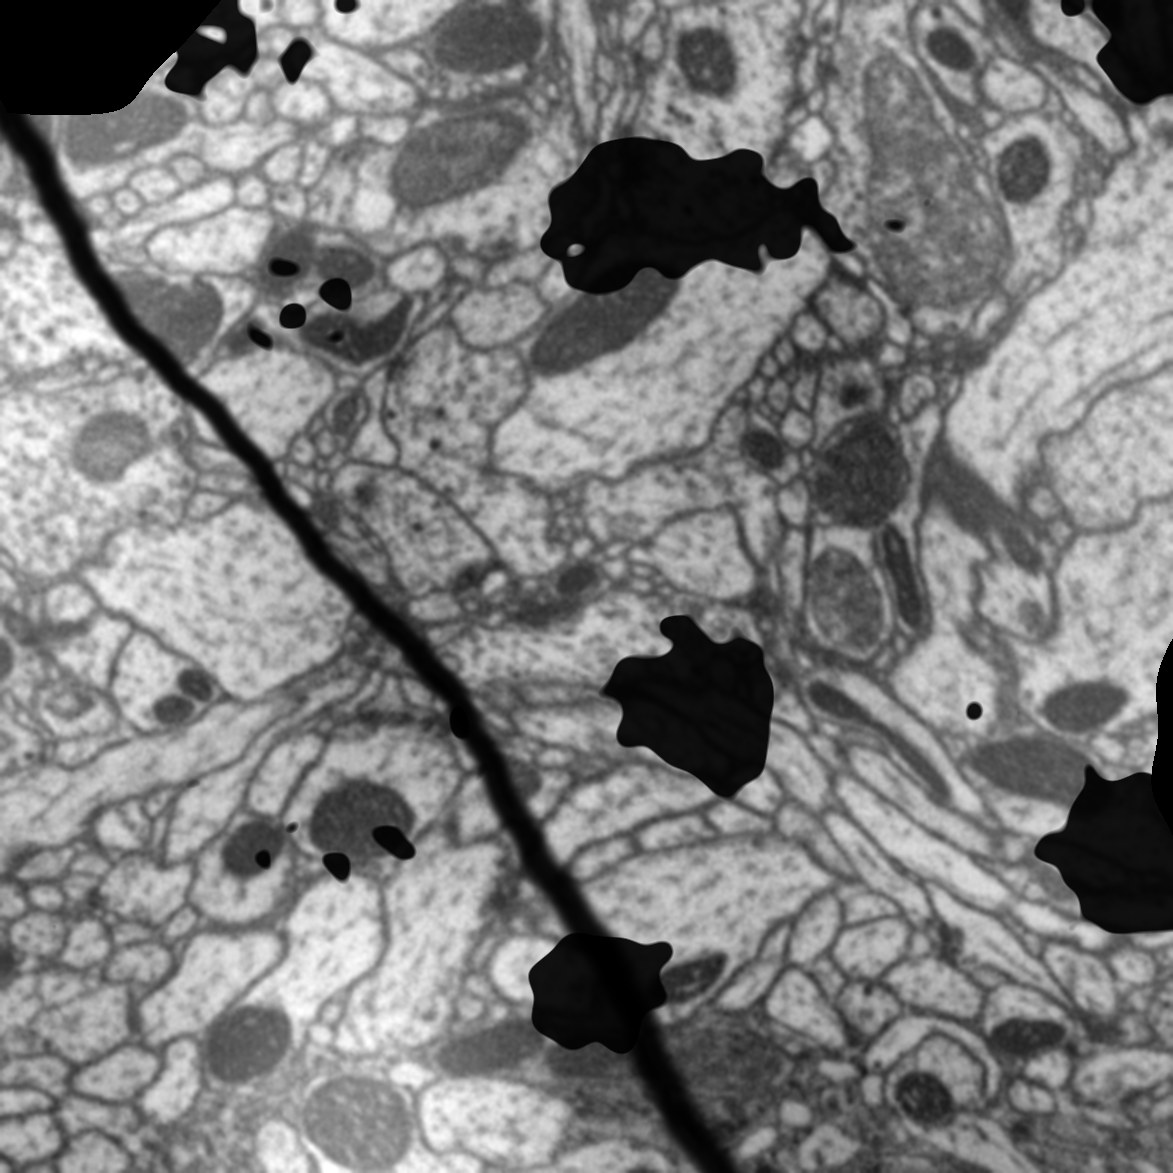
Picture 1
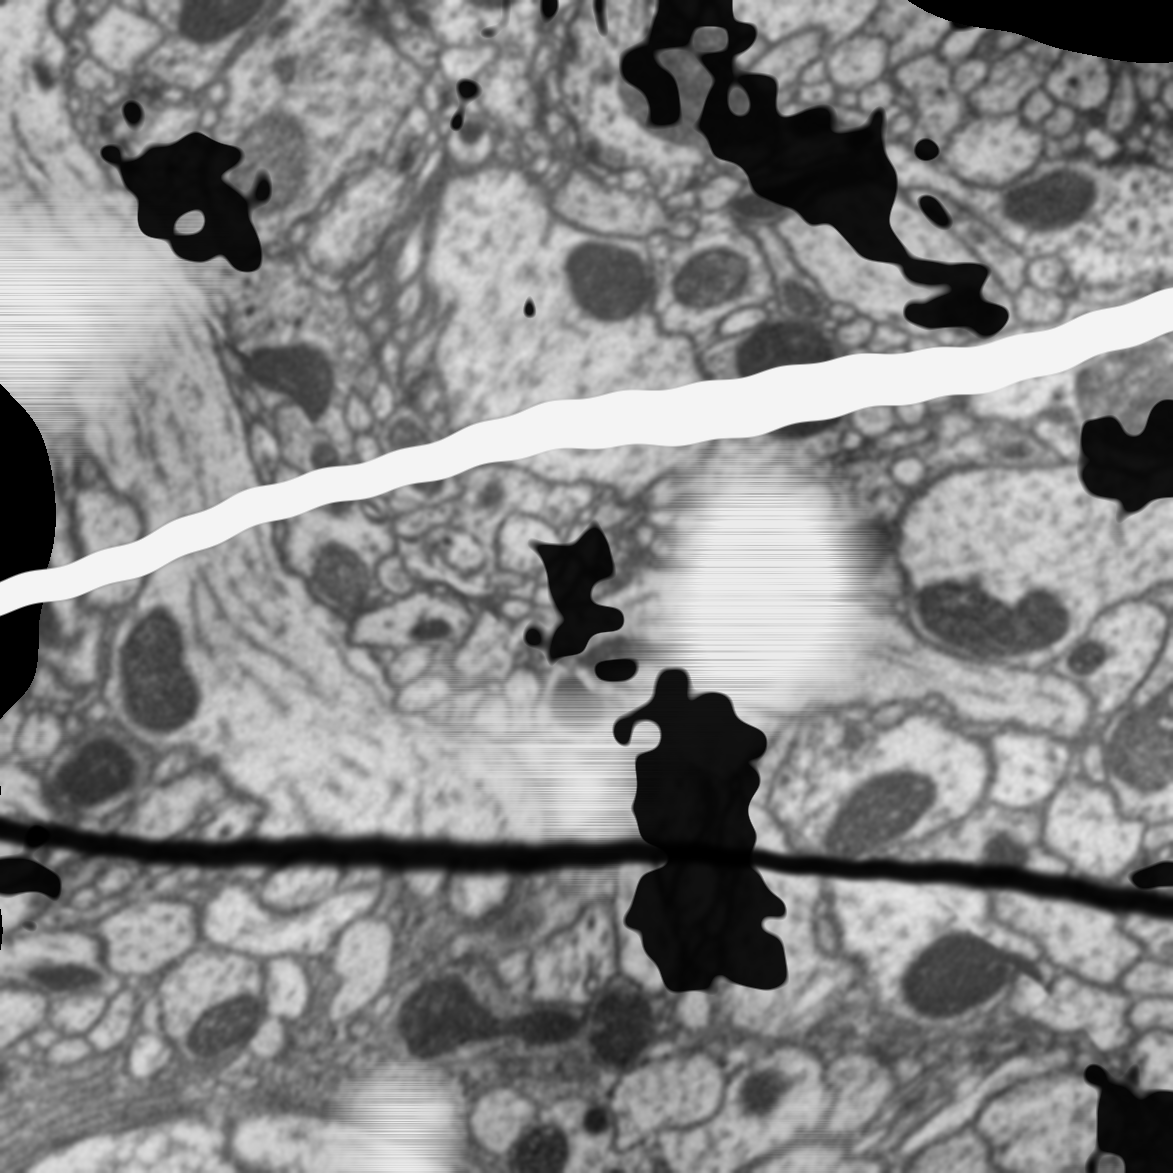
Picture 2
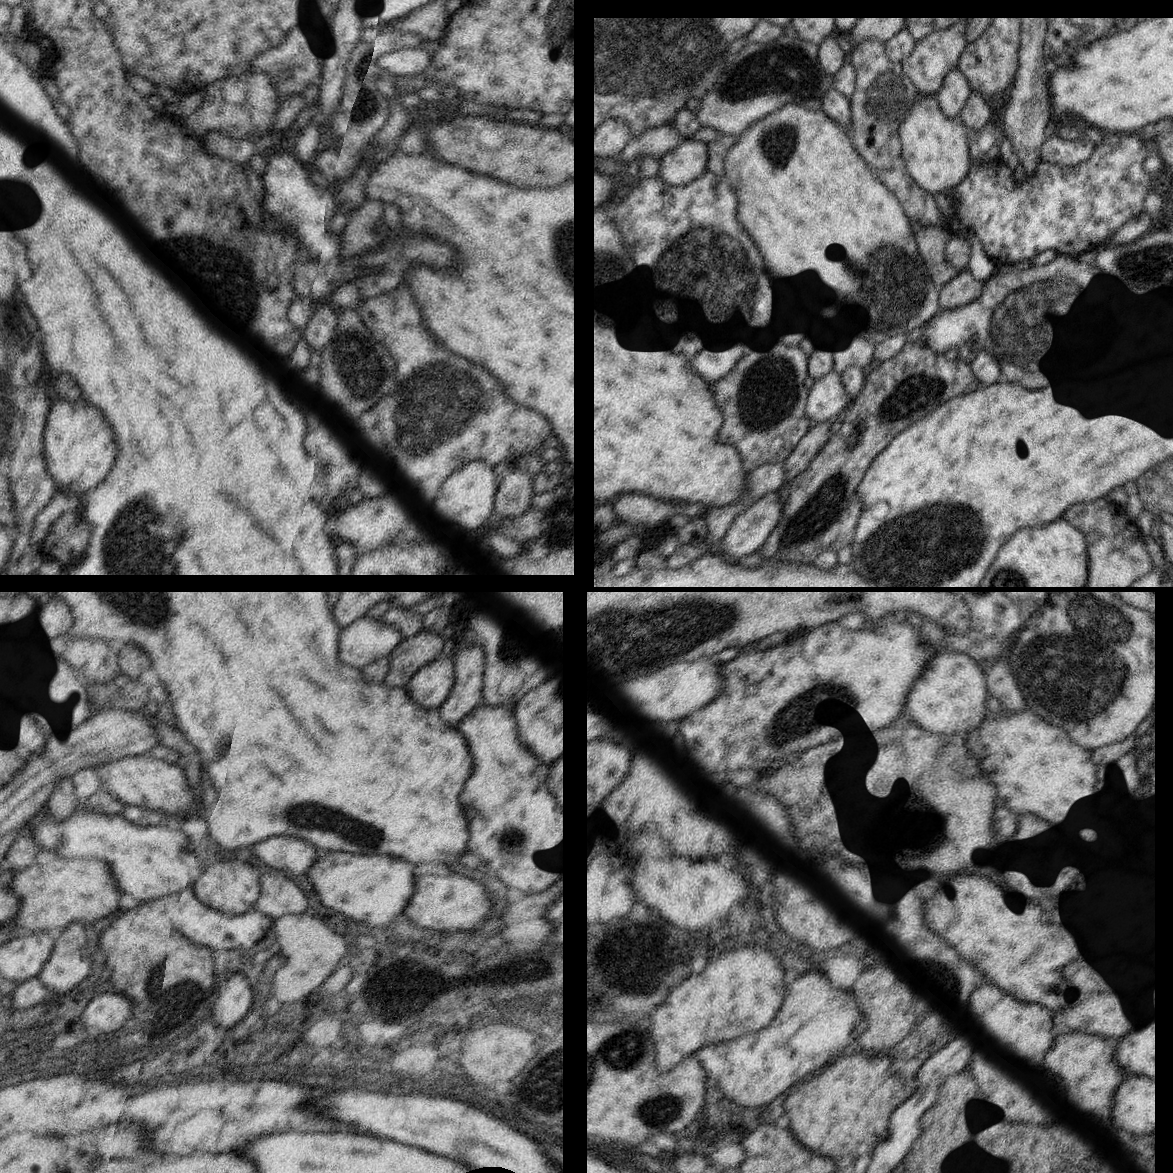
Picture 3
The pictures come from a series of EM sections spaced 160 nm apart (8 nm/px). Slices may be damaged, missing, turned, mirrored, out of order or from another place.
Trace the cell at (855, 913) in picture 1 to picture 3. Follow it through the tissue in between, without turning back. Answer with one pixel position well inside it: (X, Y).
(283, 853)

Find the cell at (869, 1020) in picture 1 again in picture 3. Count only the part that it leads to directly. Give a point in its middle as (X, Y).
(230, 887)

